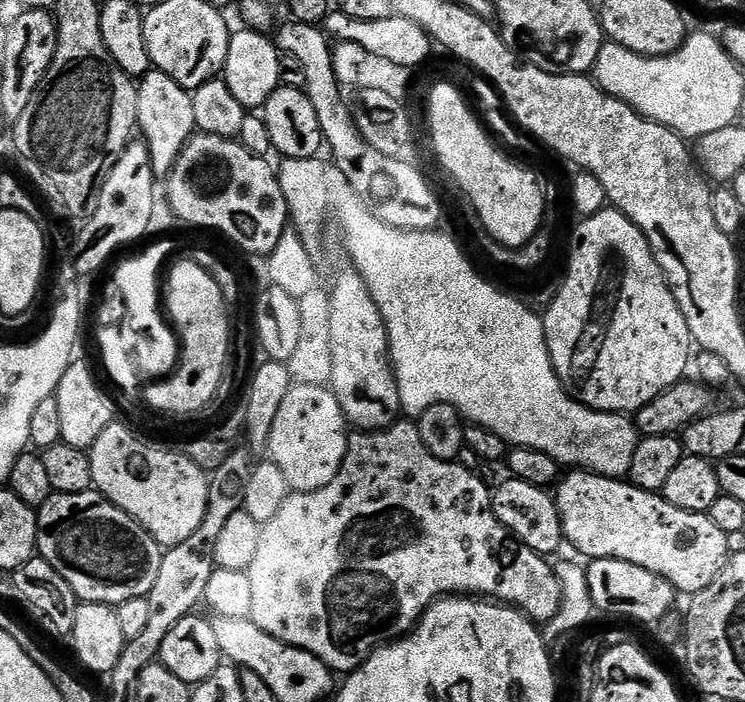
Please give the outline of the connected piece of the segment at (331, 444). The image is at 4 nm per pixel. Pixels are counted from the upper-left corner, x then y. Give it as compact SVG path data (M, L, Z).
M295 385L274 418L267 455L282 469L292 492L313 492L330 486L346 458L350 425L338 398L328 386Z

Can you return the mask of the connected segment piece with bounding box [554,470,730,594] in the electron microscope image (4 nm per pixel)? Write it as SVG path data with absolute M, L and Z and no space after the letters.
M572 470L555 485L554 499L558 506L565 541L569 545L572 543L582 555L588 556L589 561L621 559L622 562L632 562L666 579L677 593L695 594L706 590L718 578L728 561L728 535L718 530L714 522L710 522L707 512L678 510L678 506L670 506L670 502L666 502L663 495L642 490L627 479Z

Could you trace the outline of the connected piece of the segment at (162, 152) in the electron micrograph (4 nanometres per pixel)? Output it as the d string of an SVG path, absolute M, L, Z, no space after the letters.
M150 70L138 84L138 118L136 122L139 135L150 150L150 162L154 174L158 178L167 177L172 167L178 162L182 150L197 131L192 92L178 86L178 82L174 82L174 78Z

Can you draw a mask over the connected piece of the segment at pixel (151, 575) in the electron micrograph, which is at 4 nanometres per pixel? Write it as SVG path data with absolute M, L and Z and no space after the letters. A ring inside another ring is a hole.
M95 490L82 494L58 494L53 492L52 497L36 513L36 550L46 562L50 562L50 566L54 566L54 570L58 570L58 574L62 574L62 578L66 578L66 582L70 582L70 590L74 590L74 594L80 601L85 604L111 604L113 606L122 602L130 602L130 598L148 596L150 590L154 590L154 582L158 578L158 569L162 566L162 558L165 553L162 545L137 520L130 518L130 514L126 514L118 506L111 504L102 493Z

